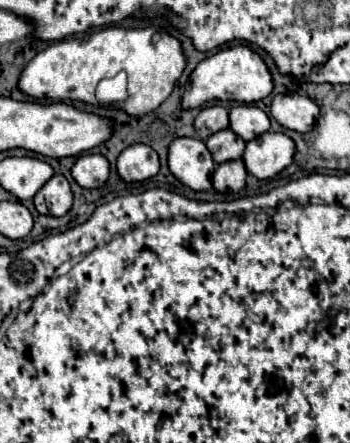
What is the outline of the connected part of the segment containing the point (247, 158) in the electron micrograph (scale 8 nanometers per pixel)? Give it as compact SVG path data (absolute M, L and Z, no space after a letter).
M265 132L247 142L243 162L249 174L259 180L273 178L293 162L295 142L281 132Z

